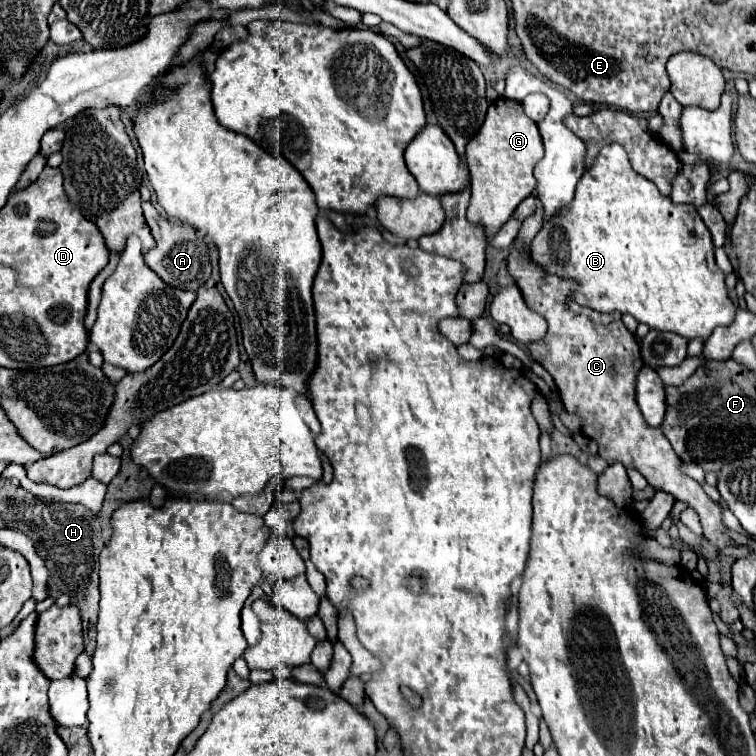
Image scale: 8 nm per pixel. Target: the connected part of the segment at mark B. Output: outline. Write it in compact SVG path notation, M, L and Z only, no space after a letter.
M605 145L603 151L599 153L599 157L595 159L593 167L589 171L585 171L585 175L579 179L577 191L575 191L575 199L569 205L569 211L565 215L559 215L557 219L553 219L553 223L545 223L545 227L541 227L541 231L535 235L535 239L531 243L531 257L545 273L577 281L577 291L573 291L571 299L577 301L583 307L591 307L591 309L603 311L603 313L613 313L613 311L629 313L639 323L645 323L655 331L671 331L671 333L677 333L677 335L681 335L681 337L685 337L689 341L695 339L695 337L705 341L715 327L729 327L733 323L733 319L735 319L735 309L737 309L735 303L731 301L729 293L727 293L725 275L721 273L721 269L715 263L713 249L715 247L713 247L711 233L705 227L705 223L699 217L695 207L691 207L691 205L675 205L675 203L671 203L669 197L659 195L659 189L651 181L647 181L643 175L633 171L633 167L631 167L631 163L627 159L627 153L625 153L625 149L621 145Z

